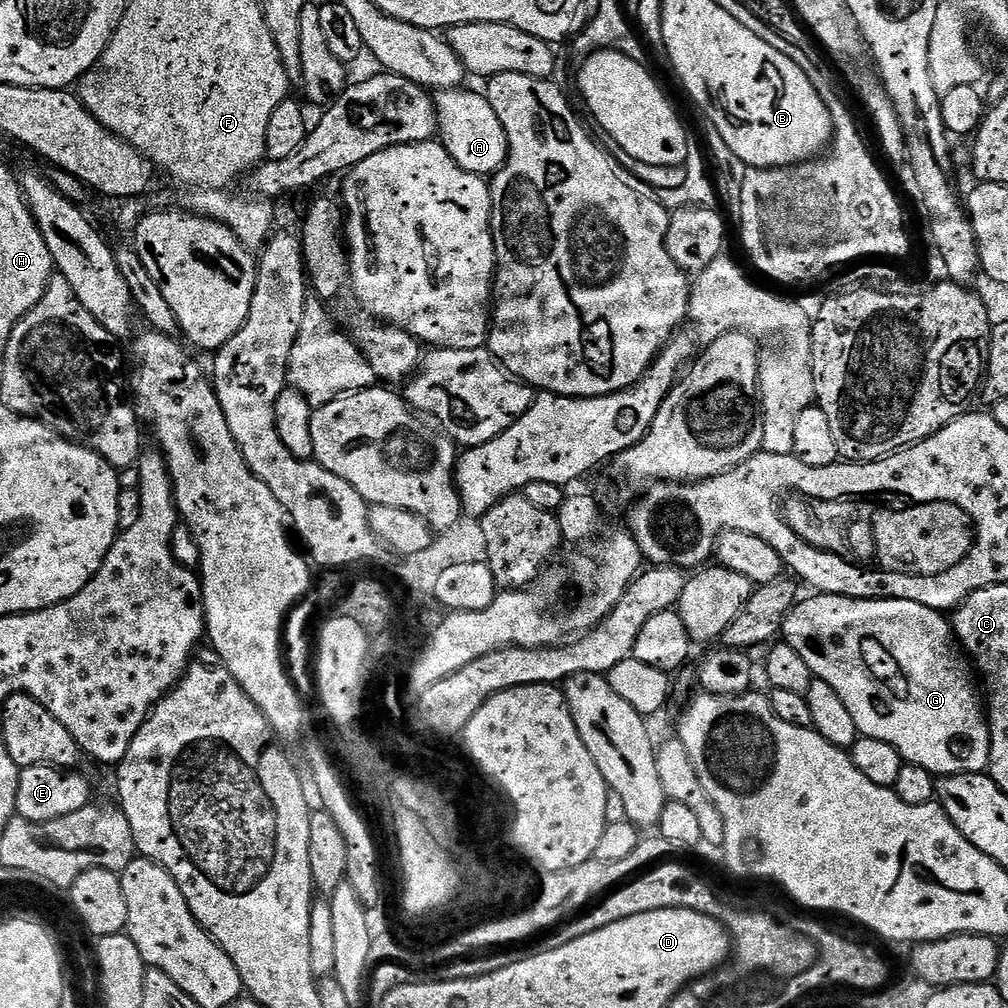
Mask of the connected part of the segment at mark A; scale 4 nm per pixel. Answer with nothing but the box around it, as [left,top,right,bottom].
[436,87,508,177]

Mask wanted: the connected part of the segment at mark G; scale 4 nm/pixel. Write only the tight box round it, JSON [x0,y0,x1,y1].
[782,594,990,776]

